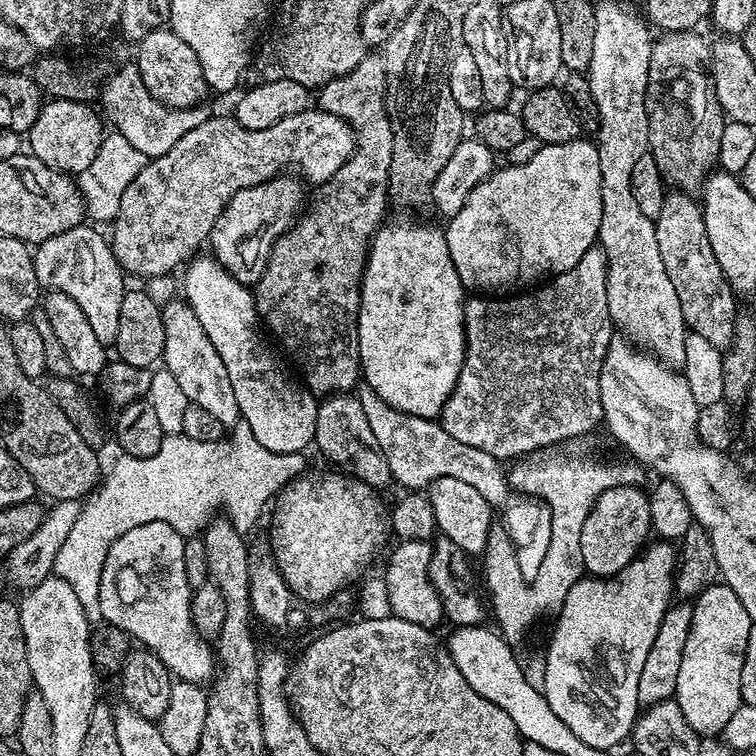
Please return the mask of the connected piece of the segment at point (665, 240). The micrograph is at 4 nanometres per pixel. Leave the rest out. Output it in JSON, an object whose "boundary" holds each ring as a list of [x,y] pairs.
{"boundary":[[[679,190],[669,191],[665,195],[662,214],[658,214],[654,222],[658,238],[658,254],[662,254],[662,266],[666,266],[666,274],[678,293],[678,302],[682,306],[682,318],[687,331],[702,334],[702,338],[706,338],[706,342],[710,342],[715,348],[727,350],[735,336],[738,296],[726,282],[722,274],[722,266],[718,266],[718,258],[714,258],[714,250],[710,250],[710,238],[706,238],[706,222],[701,205],[697,201],[695,204],[692,200],[695,199],[689,193]]]}

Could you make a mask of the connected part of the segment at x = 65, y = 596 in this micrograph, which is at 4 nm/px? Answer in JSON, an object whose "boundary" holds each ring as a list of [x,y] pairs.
{"boundary":[[[55,574],[48,576],[38,586],[27,589],[18,600],[22,634],[26,642],[26,658],[30,662],[30,674],[35,691],[40,692],[46,700],[46,707],[52,708],[91,708],[98,703],[96,696],[96,676],[98,669],[92,662],[93,625],[88,623],[86,610],[82,610],[82,602],[78,602],[78,594],[74,594],[74,586]]]}

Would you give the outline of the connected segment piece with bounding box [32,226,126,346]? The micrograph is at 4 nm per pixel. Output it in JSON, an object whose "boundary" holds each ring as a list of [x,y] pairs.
{"boundary":[[[89,226],[71,228],[54,238],[46,238],[35,245],[32,261],[41,289],[61,292],[66,298],[74,298],[86,314],[90,327],[105,346],[115,345],[118,338],[118,313],[126,291],[126,273],[116,261],[111,243],[100,232]]]}

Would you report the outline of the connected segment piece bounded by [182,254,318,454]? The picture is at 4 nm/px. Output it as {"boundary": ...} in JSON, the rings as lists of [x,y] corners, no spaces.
{"boundary":[[[211,254],[197,255],[187,261],[182,282],[182,296],[188,305],[198,314],[198,322],[202,322],[202,330],[206,330],[206,338],[210,338],[210,346],[218,350],[218,358],[222,358],[222,366],[226,366],[226,374],[230,378],[230,386],[234,386],[234,399],[238,402],[240,419],[250,426],[254,438],[266,446],[266,450],[274,450],[278,454],[303,453],[307,444],[316,439],[316,419],[318,418],[318,400],[307,388],[296,384],[280,369],[280,364],[272,356],[256,356],[260,348],[260,332],[256,315],[256,297],[253,289],[247,284],[240,284],[216,261]]]}

